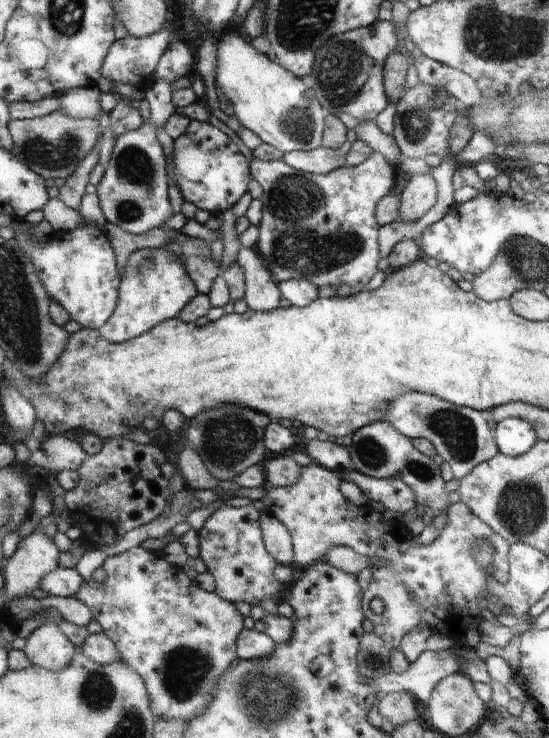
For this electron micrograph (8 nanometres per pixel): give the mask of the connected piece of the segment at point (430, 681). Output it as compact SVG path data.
M452 649L424 651L409 664L405 673L390 672L381 679L372 679L371 682L382 695L406 691L415 694L420 702L427 705L438 682L460 672L460 666L462 658Z

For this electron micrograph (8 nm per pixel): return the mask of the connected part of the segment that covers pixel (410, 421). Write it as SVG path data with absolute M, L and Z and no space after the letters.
M403 393L399 399L391 402L382 421L392 423L394 428L412 440L429 440L444 462L450 464L456 480L463 479L475 466L499 453L494 432L479 410L461 407L428 393Z

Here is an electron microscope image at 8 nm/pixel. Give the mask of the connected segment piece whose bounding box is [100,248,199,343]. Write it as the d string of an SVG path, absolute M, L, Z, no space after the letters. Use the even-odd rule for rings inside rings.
M164 248L135 250L124 266L116 310L100 332L111 343L140 336L165 320L178 318L179 312L198 293L195 282L175 253Z

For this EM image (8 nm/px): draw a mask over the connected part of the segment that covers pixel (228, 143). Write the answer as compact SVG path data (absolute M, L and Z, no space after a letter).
M192 119L185 133L178 135L170 148L172 153L168 157L167 172L171 174L172 182L180 190L182 198L190 201L197 209L202 208L212 214L223 213L230 206L234 206L242 198L242 194L246 194L246 190L250 190L248 182L251 182L251 170L248 170L248 160L242 156L238 146L211 123Z

